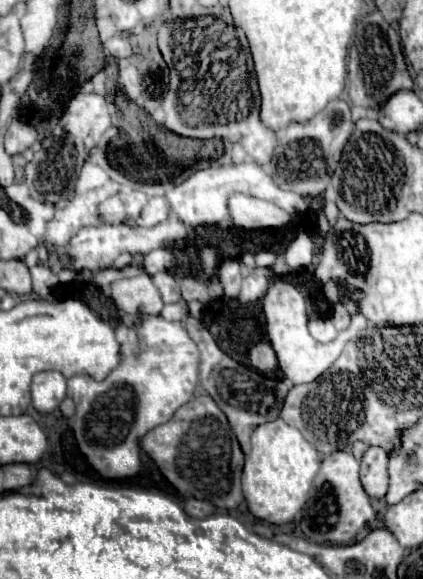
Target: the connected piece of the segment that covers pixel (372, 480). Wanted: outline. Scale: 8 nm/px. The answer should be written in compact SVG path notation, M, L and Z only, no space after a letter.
M370 447L360 465L360 481L372 501L382 501L388 491L388 455L382 447Z

